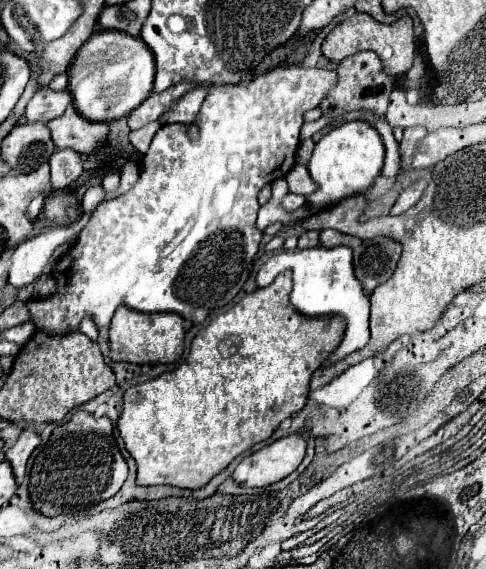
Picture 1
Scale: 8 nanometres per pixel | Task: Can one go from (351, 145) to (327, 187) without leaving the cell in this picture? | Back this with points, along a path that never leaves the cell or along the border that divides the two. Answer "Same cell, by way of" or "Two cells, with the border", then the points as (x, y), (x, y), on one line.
Same cell, by way of (341, 168)

